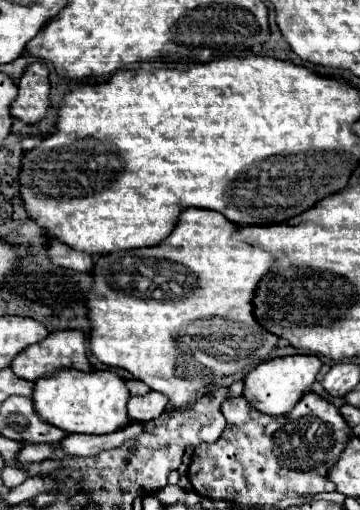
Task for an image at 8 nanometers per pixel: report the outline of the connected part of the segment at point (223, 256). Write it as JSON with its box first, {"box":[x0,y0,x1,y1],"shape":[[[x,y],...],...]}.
{"box":[88,208,278,410],"shape":[[[188,208],[172,236],[154,248],[138,248],[126,252],[102,254],[92,272],[94,286],[88,294],[92,314],[92,354],[108,364],[128,370],[134,378],[164,394],[174,410],[190,408],[204,392],[204,384],[232,376],[246,366],[258,366],[270,360],[276,350],[278,336],[270,334],[254,316],[254,296],[260,280],[274,266],[272,252],[254,248],[234,238],[238,224],[220,212]]]}

